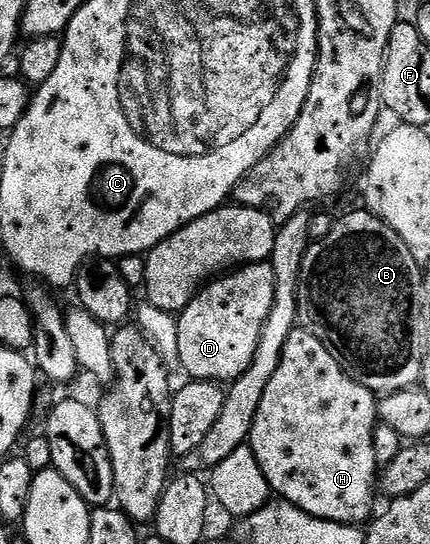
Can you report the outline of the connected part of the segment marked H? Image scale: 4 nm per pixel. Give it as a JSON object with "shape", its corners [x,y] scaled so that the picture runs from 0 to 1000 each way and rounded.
{"shape":[[[684,605],[667,619],[663,640],[649,664],[649,678],[640,678],[640,693],[630,693],[630,702],[621,708],[621,717],[612,722],[612,737],[602,737],[602,759],[593,759],[593,781],[579,798],[577,820],[593,833],[593,847],[602,847],[602,862],[612,862],[612,877],[621,877],[621,892],[637,912],[651,914],[660,923],[686,928],[705,936],[735,954],[770,958],[772,961],[805,961],[819,969],[849,965],[870,952],[867,939],[867,901],[874,904],[881,895],[881,853],[872,847],[872,803],[867,792],[881,776],[881,733],[865,719],[835,708],[816,691],[793,676],[791,664],[763,645],[723,612],[705,605]]]}

